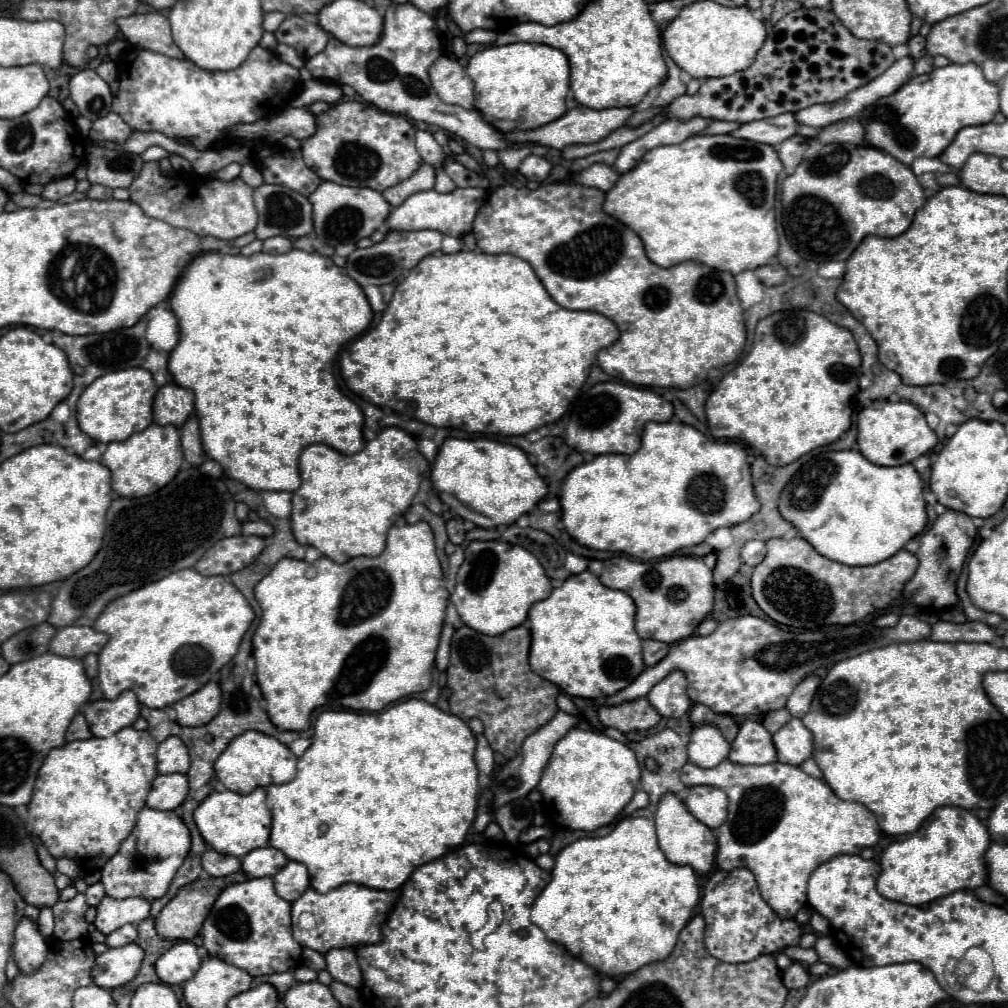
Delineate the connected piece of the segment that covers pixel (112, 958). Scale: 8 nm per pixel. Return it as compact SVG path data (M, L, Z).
M136 943L108 949L96 957L92 979L96 985L104 989L126 985L136 977L142 959L144 959L144 949Z

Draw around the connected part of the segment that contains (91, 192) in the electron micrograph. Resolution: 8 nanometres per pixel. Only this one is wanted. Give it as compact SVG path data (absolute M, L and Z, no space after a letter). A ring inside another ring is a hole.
M92 185L86 193L88 199L110 199L112 197L112 189L104 187L104 185Z

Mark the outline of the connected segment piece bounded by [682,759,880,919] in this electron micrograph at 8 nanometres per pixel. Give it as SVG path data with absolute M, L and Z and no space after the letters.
M724 759L718 767L712 769L686 763L682 771L682 783L688 787L710 785L722 789L728 795L728 819L718 829L716 863L724 871L732 871L736 867L750 869L756 877L764 901L784 919L794 917L798 909L806 905L806 883L818 865L830 861L836 855L860 853L866 847L874 847L880 837L878 821L864 805L838 799L822 779L814 779L800 767L780 761L768 765L738 765Z

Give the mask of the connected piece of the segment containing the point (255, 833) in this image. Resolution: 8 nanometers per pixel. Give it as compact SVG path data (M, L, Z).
M262 787L254 789L248 795L238 795L234 791L222 791L222 793L210 793L194 811L194 821L200 829L200 835L204 841L224 853L224 855L236 855L244 857L252 849L266 847L270 839L270 809L266 807L266 791Z

